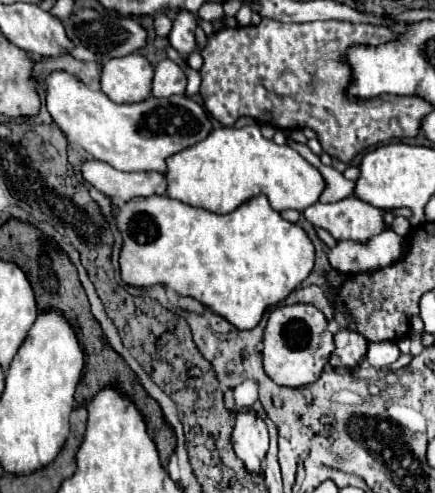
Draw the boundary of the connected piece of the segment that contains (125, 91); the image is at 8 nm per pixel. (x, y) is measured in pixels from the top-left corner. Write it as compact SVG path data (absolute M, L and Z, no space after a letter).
M139 53L103 63L101 91L115 103L139 103L151 97L153 65Z

